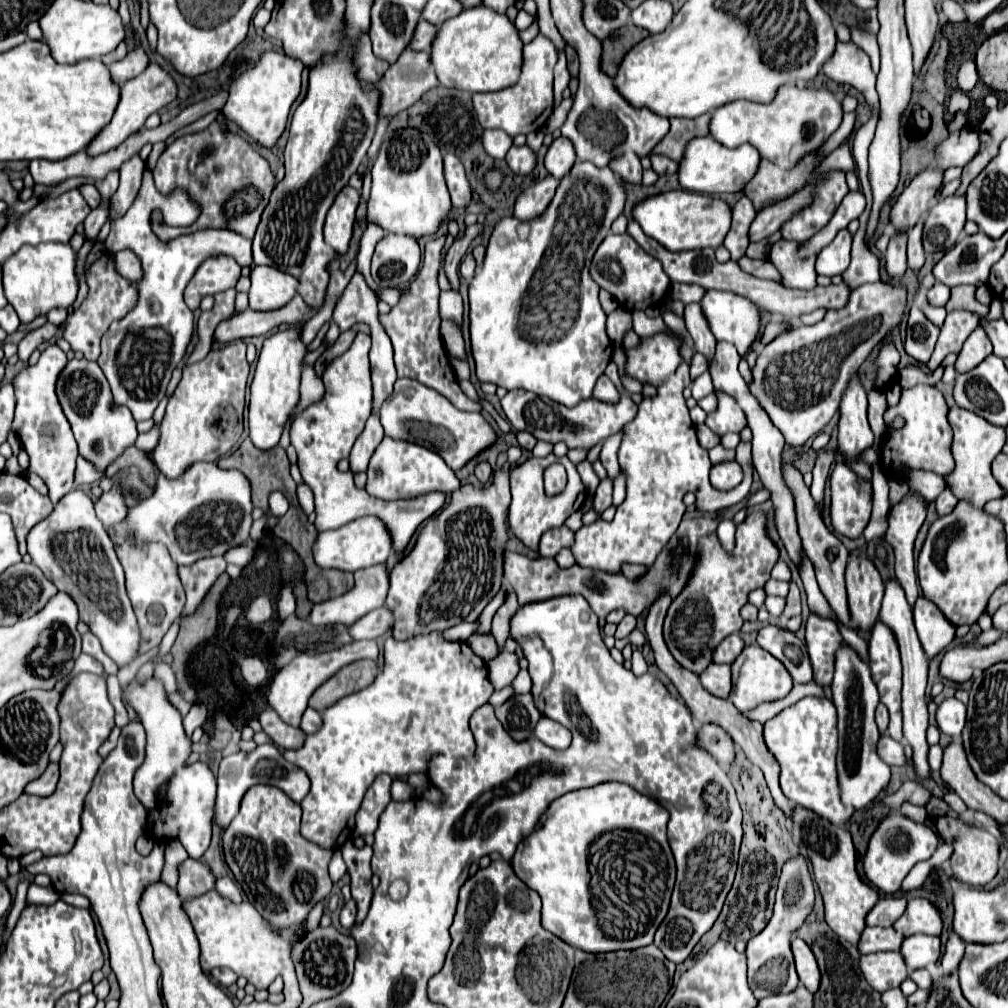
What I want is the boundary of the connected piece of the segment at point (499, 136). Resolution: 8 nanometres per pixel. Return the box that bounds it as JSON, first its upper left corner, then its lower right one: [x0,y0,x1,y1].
[481,130,511,160]

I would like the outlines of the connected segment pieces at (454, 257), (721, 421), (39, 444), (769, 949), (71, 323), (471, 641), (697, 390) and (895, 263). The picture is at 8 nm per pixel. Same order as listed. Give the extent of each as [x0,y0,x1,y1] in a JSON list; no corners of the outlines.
[[443,224,481,292],[705,392,745,436],[13,344,79,504],[747,858,815,998],[61,250,137,360],[467,634,497,662],[691,372,713,402],[883,234,907,282]]

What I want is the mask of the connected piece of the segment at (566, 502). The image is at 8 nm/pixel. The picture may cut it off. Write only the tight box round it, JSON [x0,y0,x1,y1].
[507,454,587,552]

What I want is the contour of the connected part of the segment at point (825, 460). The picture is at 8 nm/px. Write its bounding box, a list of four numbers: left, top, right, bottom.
[811,450,835,510]

